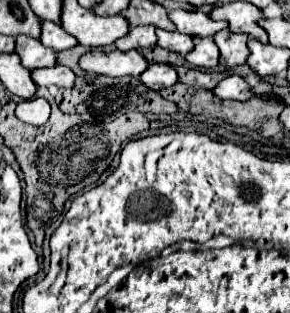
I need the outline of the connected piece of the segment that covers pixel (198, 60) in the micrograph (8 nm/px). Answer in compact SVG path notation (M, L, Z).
M212 37L204 39L194 39L194 49L184 57L192 67L202 67L202 69L212 69L218 65L218 47Z

